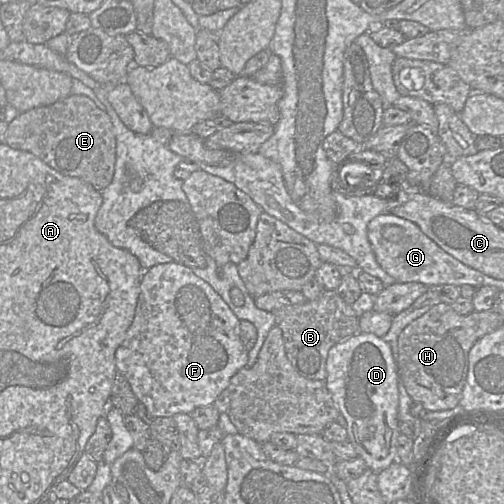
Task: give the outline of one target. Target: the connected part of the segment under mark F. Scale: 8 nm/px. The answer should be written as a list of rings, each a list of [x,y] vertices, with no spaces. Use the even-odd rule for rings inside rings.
[[[167,262],[144,270],[140,282],[140,294],[136,312],[131,326],[121,346],[115,352],[115,363],[118,372],[127,379],[137,400],[143,404],[150,418],[172,417],[176,414],[190,414],[199,407],[212,405],[217,397],[230,383],[230,379],[248,362],[247,351],[239,337],[240,320],[232,312],[221,296],[203,279],[194,274],[190,267],[177,262]]]

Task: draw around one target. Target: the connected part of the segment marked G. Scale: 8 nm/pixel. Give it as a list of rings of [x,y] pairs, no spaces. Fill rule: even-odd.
[[[380,214],[367,225],[367,238],[374,256],[382,269],[398,283],[420,282],[428,287],[452,284],[456,286],[471,285],[475,288],[493,286],[495,279],[473,269],[441,249],[426,236],[413,222],[393,214]],[[388,226],[401,229],[403,237],[398,242],[384,238],[383,231]]]

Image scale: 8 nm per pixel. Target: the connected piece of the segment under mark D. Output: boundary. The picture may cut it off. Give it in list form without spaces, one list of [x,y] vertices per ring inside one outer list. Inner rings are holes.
[[[358,333],[331,347],[326,361],[326,387],[344,417],[350,442],[368,469],[379,473],[388,468],[397,453],[400,434],[397,419],[398,368],[391,346],[371,333]]]

